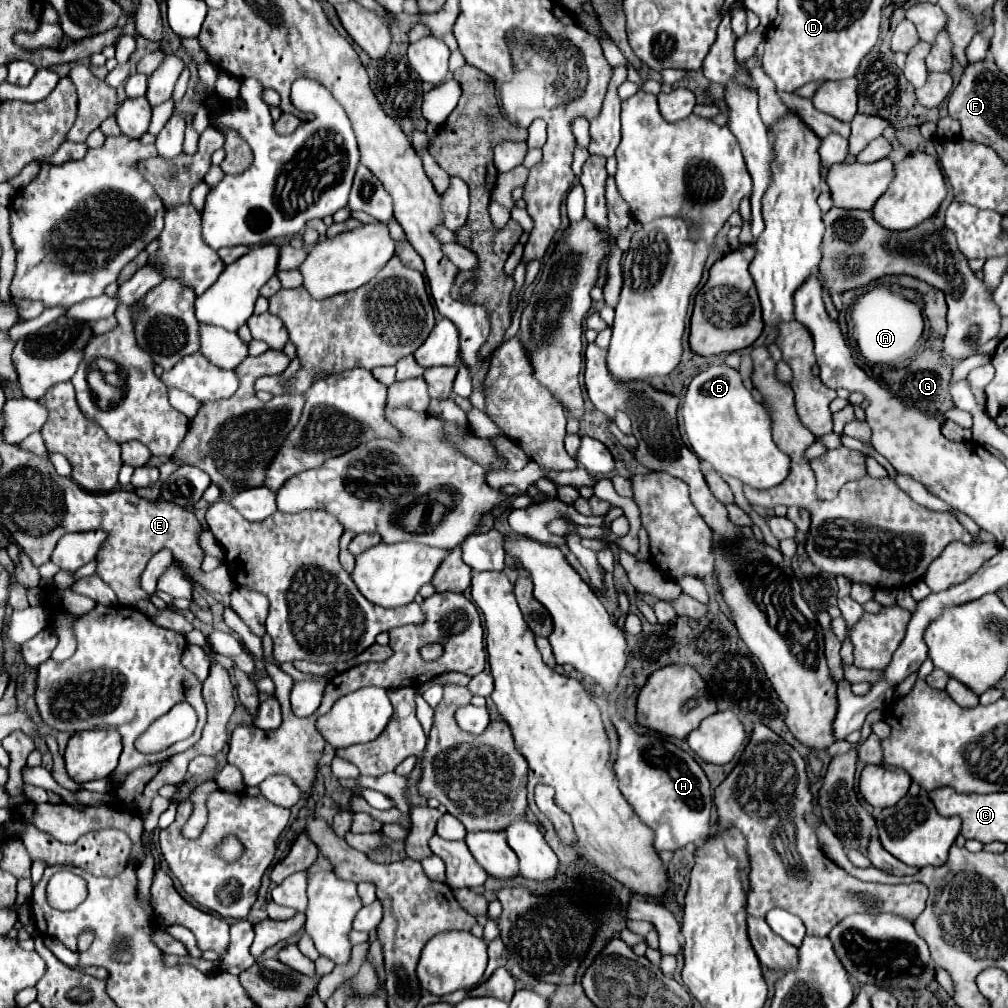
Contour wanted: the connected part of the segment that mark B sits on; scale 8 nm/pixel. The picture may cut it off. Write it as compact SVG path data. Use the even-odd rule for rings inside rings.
M714 365L698 373L682 397L682 415L690 449L720 475L738 477L752 489L770 489L786 479L790 457L772 441L768 409L752 397L736 369Z

